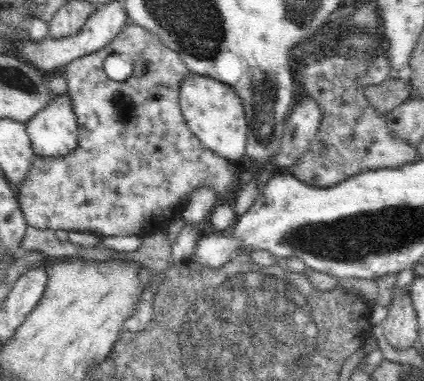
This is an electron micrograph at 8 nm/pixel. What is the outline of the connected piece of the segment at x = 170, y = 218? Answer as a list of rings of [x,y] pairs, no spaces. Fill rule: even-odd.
[[[129,22],[122,27],[117,34],[110,43],[106,44],[103,48],[98,48],[98,51],[90,52],[85,56],[80,56],[78,59],[70,61],[68,65],[65,65],[65,71],[61,74],[67,83],[67,93],[68,96],[70,96],[70,102],[72,102],[74,112],[76,112],[77,115],[78,143],[74,150],[63,156],[52,157],[34,154],[30,169],[27,171],[27,176],[25,179],[22,179],[22,183],[18,189],[16,189],[19,206],[26,218],[26,223],[31,228],[54,231],[64,229],[68,232],[86,232],[106,237],[143,235],[152,233],[153,231],[159,231],[166,227],[166,225],[172,224],[187,205],[189,195],[200,184],[210,186],[212,190],[216,191],[216,195],[218,195],[220,199],[228,195],[228,193],[238,191],[238,185],[236,185],[236,181],[238,181],[238,171],[236,171],[238,163],[230,161],[208,149],[196,135],[190,131],[186,120],[183,118],[183,113],[179,106],[179,85],[182,79],[191,73],[185,61],[174,50],[170,50],[170,48],[162,44],[158,36],[154,36],[152,31],[144,29],[142,26]],[[114,53],[128,56],[134,61],[134,71],[132,71],[132,75],[130,75],[126,81],[114,81],[110,79],[103,70],[103,63],[106,61],[106,57],[108,57],[108,55],[114,55]]]

